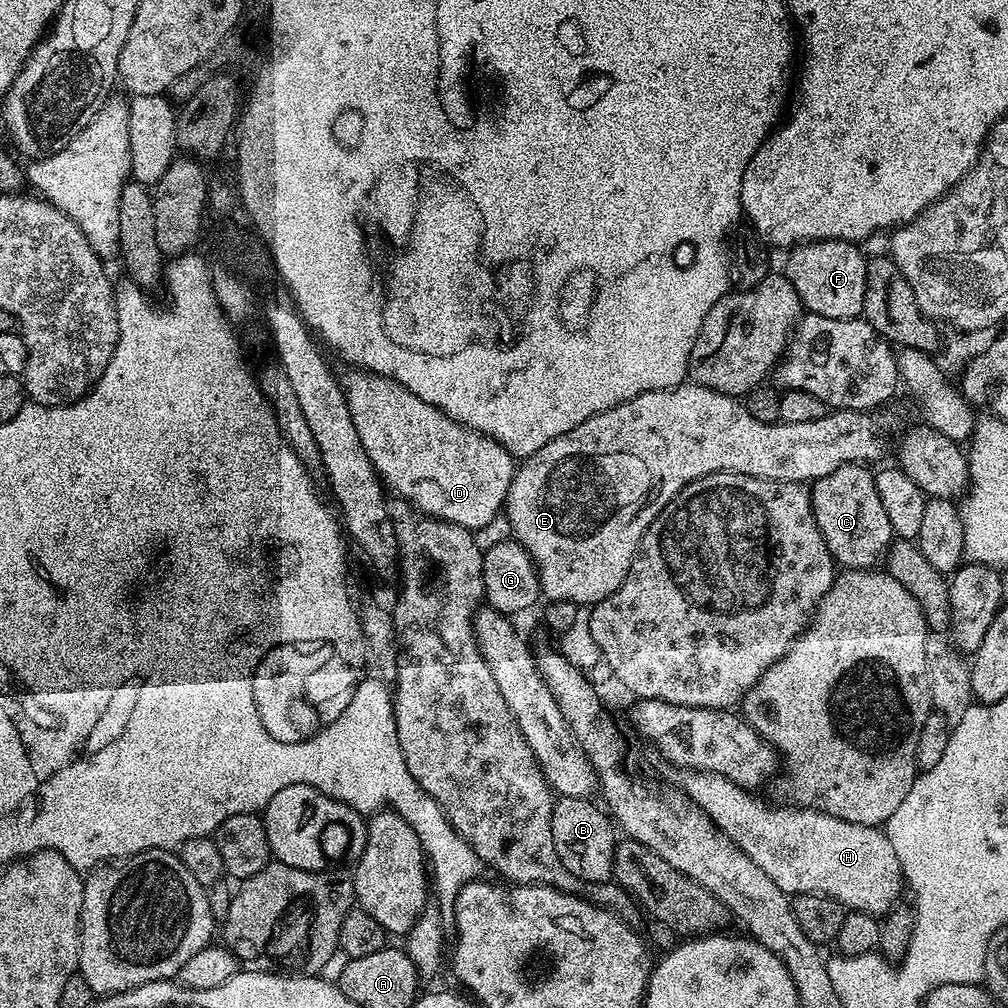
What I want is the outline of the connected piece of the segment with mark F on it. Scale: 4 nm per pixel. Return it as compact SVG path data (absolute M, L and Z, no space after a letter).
M814 240L810 244L797 244L787 253L788 281L798 290L801 303L813 316L825 316L835 320L854 320L864 311L866 282L868 281L868 260L850 240Z

